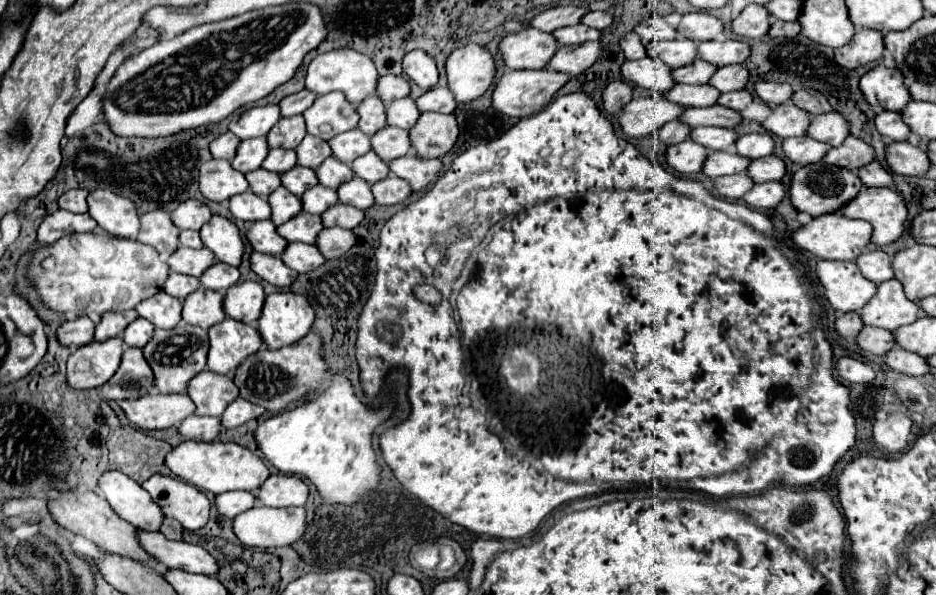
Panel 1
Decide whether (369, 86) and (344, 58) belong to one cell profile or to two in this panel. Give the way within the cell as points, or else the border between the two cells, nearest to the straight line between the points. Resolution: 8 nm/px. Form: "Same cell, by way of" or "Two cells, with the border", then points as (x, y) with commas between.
Same cell, by way of (358, 73)

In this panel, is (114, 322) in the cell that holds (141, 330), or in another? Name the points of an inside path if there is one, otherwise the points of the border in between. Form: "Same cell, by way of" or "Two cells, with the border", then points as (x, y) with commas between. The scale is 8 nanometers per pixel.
Two cells, with the border (122, 336), (125, 332), (125, 329), (131, 323), (133, 323), (135, 319), (138, 319), (140, 316)

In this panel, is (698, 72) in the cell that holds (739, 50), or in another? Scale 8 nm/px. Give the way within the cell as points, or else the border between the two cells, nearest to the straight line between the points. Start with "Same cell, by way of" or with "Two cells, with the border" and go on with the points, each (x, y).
Two cells, with the border (698, 58), (704, 59), (705, 61), (709, 61), (709, 63), (717, 65), (718, 68)

